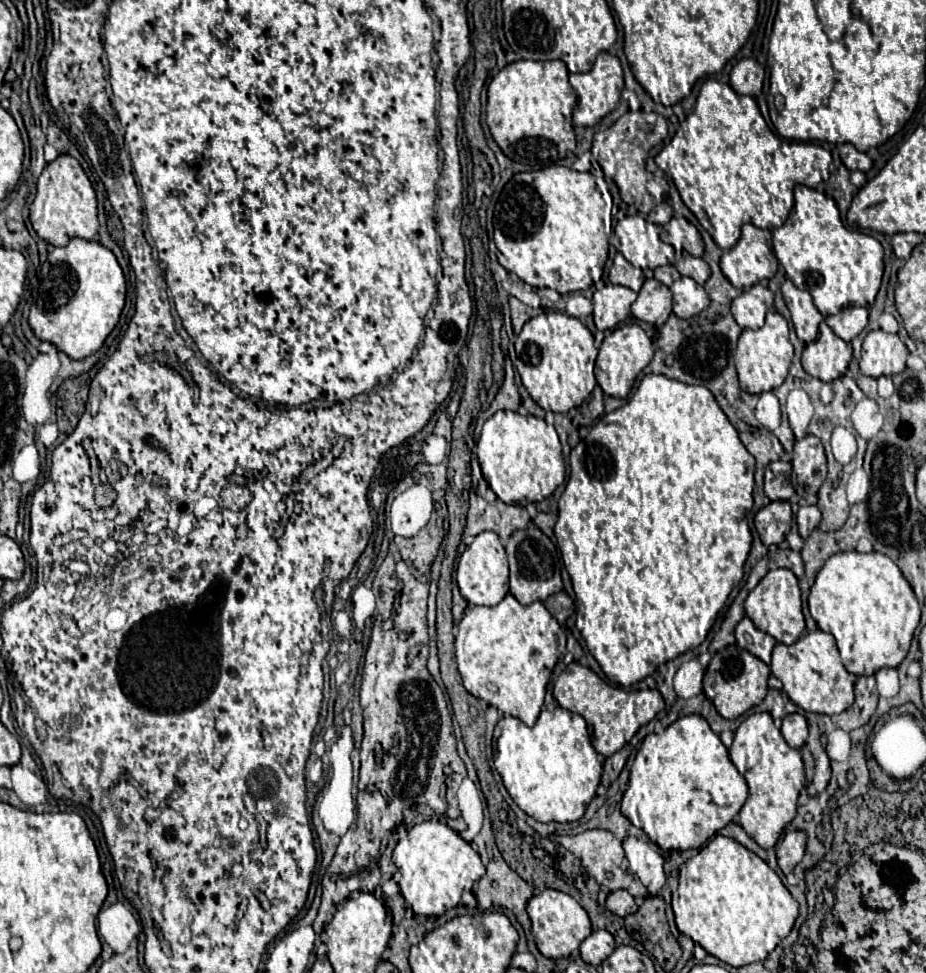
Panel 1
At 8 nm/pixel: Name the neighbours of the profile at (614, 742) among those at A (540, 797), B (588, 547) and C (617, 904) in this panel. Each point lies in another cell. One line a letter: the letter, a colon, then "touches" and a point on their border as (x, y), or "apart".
A: touches (586, 724)
B: touches (620, 686)
C: apart

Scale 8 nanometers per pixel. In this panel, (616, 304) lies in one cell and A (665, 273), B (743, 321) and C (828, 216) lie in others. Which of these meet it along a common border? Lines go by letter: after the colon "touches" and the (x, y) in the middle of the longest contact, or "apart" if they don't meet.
A: apart
B: apart
C: apart

